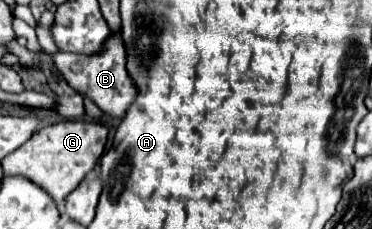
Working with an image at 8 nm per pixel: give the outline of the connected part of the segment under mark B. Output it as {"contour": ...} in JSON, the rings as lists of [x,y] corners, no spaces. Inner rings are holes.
{"contour":[[[118,33],[110,35],[106,39],[104,51],[98,55],[80,55],[80,53],[56,51],[52,55],[52,61],[56,63],[58,71],[62,73],[62,77],[68,81],[68,85],[74,91],[88,95],[104,113],[108,113],[112,117],[122,119],[138,95],[138,87],[126,71],[126,49],[124,49],[124,41]]]}

